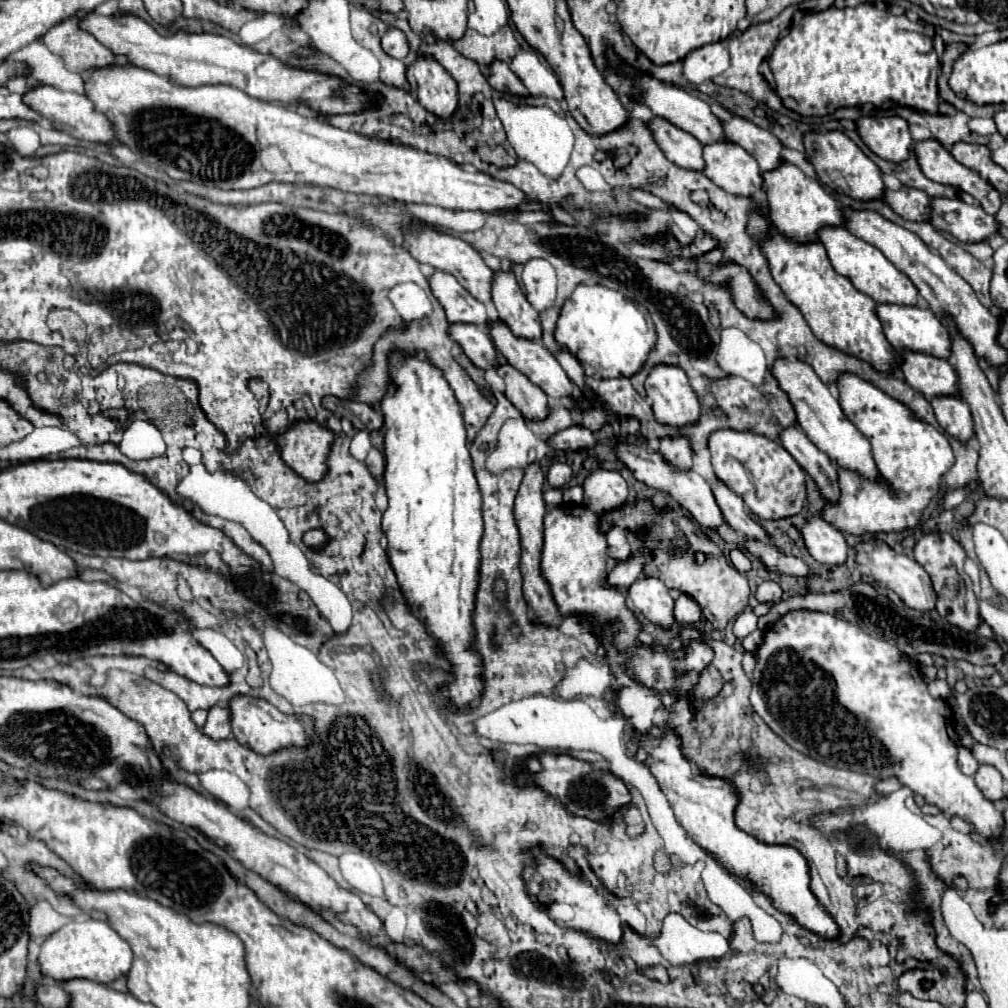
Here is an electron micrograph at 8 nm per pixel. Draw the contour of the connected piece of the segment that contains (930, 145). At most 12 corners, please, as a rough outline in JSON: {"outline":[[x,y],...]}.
{"outline":[[917,140],[923,174],[971,194],[991,216],[999,192],[937,140]]}

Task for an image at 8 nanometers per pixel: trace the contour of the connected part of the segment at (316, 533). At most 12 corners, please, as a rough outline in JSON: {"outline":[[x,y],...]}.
{"outline":[[323,528],[305,532],[303,544],[323,550],[329,542]]}

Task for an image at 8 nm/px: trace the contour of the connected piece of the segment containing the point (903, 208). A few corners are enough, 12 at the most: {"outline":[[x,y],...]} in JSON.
{"outline":[[917,188],[885,190],[883,202],[901,218],[929,220],[929,196]]}

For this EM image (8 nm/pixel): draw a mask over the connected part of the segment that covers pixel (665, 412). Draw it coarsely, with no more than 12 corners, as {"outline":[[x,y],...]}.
{"outline":[[653,366],[645,380],[657,422],[697,422],[699,400],[683,368]]}

